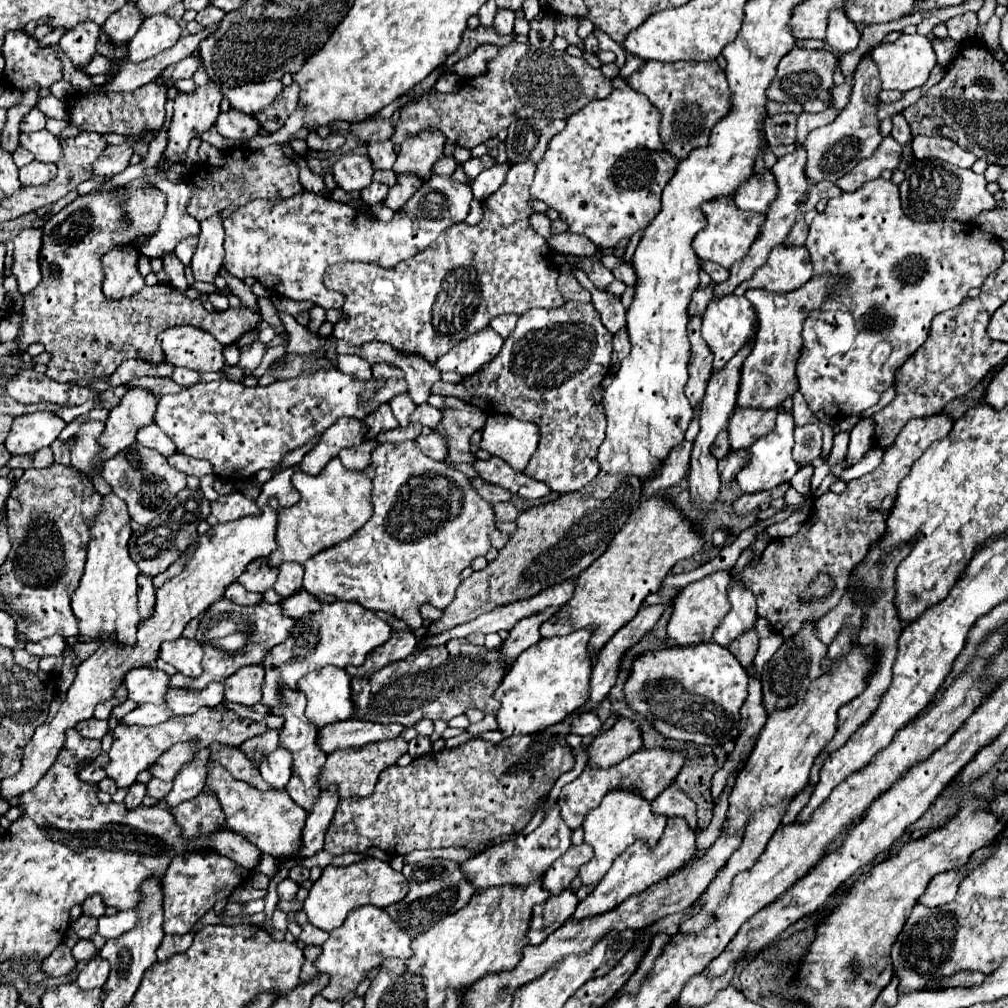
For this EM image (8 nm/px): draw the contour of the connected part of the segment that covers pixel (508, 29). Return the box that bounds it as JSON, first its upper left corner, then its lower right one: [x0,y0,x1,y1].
[493,11,515,35]

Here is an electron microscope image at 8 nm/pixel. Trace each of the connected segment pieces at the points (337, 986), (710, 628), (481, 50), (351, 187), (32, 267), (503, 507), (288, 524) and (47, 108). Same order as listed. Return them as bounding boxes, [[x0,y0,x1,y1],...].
[[315,905,413,1001],[667,571,731,645],[451,45,499,79],[333,153,373,193],[13,229,41,293],[495,501,519,533],[268,457,373,567],[37,95,69,121]]

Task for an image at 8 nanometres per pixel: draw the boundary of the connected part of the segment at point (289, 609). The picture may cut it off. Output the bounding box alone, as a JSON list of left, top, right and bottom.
[281,591,321,619]

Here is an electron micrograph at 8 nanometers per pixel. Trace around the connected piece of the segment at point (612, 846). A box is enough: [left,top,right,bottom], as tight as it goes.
[579,791,667,887]

